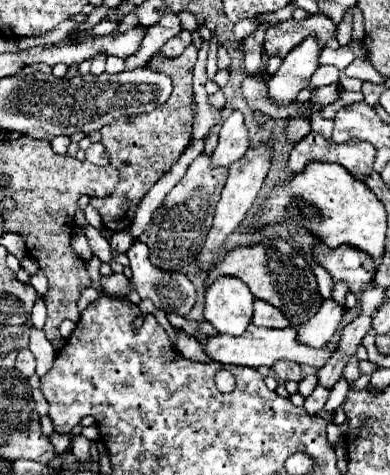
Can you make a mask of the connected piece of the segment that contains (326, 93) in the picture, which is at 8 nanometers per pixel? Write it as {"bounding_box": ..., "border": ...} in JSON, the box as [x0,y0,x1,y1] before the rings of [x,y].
{"bounding_box":[308,84,338,104],"border":[[[338,84],[312,90],[312,98],[308,100],[308,104],[316,104],[316,102],[334,102],[334,100],[336,100],[336,88],[338,88]]]}

